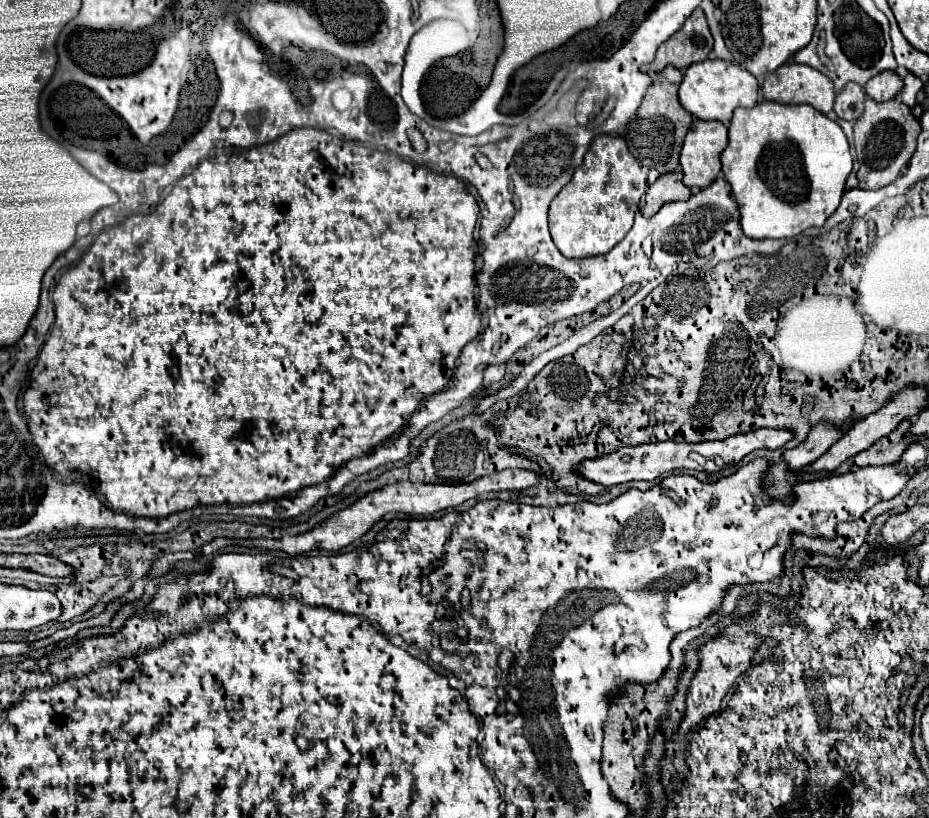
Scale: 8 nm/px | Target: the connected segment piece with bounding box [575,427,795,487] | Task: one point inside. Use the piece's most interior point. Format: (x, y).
(649, 461)

